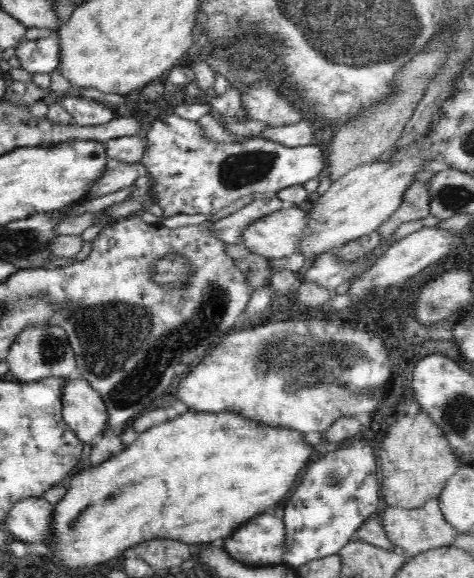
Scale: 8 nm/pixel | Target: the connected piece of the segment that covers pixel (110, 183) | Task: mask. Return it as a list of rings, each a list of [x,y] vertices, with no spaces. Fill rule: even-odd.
[[[107,157],[104,175],[94,181],[94,185],[88,191],[86,197],[81,198],[76,203],[72,203],[70,207],[80,207],[83,203],[96,199],[96,197],[110,195],[110,193],[116,193],[120,189],[132,187],[136,183],[136,179],[142,177],[142,175],[146,176],[148,173],[141,161],[138,163],[124,163],[123,161]]]

